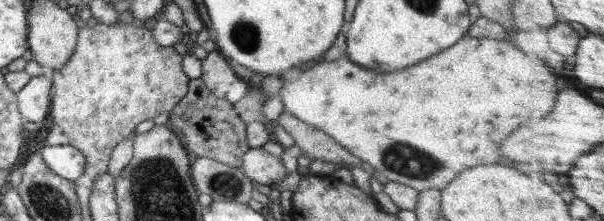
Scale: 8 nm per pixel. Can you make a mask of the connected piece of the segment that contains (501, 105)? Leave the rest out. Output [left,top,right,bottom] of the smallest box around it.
[280,34,559,192]

